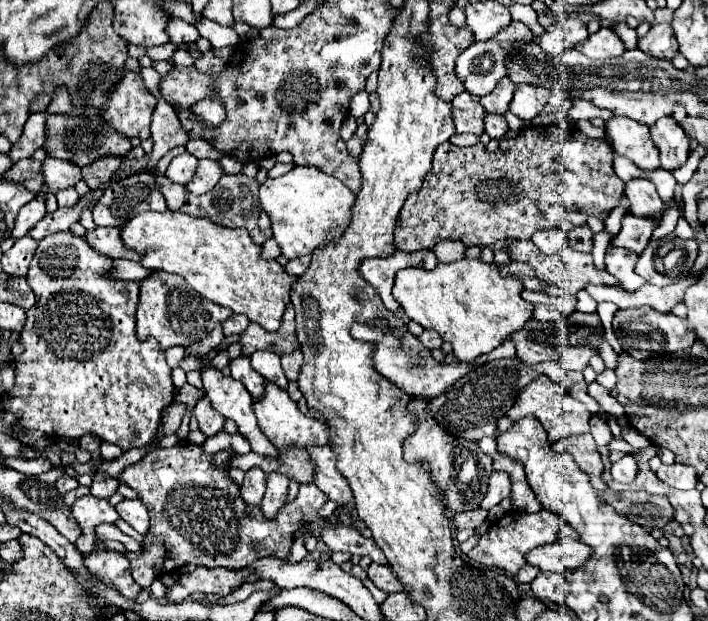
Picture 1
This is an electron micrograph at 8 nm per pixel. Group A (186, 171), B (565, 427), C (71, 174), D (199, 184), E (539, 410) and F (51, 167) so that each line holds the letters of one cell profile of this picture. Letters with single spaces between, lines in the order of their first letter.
A
B E
C F
D

